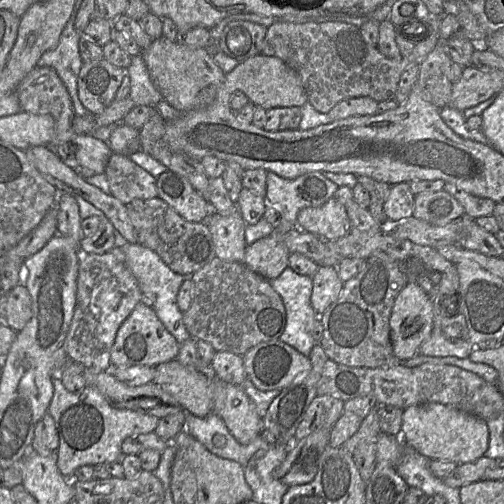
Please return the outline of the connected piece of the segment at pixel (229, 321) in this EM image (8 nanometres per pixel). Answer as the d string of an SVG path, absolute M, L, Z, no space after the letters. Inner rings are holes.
M215 257L189 278L194 284L194 296L190 308L183 312L183 322L192 338L210 343L216 352L227 351L243 356L252 347L278 340L282 335L286 325L286 311L280 295L269 280L243 262L227 262Z

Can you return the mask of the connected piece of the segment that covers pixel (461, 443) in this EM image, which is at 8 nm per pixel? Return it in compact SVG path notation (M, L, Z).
M425 403L404 409L400 437L406 446L431 460L463 464L484 455L489 432L485 420L473 414L441 403Z

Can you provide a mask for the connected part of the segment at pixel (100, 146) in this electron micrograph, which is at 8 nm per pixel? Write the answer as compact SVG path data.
M91 134L76 135L68 145L55 151L68 167L75 170L87 168L95 174L104 173L112 154L112 150L104 141Z

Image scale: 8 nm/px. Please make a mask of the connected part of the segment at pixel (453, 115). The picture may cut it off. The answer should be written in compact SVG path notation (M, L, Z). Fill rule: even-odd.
M492 97L474 107L462 111L456 110L450 106L444 107L440 110L440 117L446 126L448 126L458 136L475 142L482 147L496 151L496 149L483 137L481 131L470 131L465 124L465 120L469 117L474 115L480 116L482 112L490 106L494 99L495 97Z

